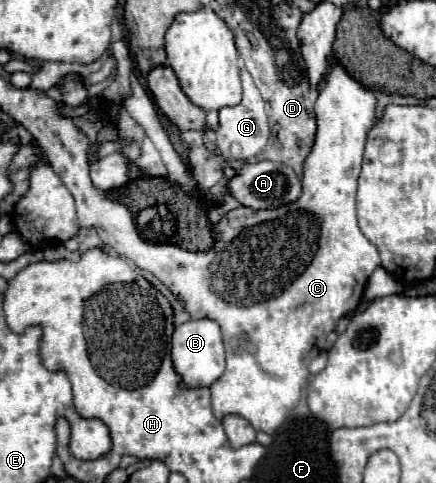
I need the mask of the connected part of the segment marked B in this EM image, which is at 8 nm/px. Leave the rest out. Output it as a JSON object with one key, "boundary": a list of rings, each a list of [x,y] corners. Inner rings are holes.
{"boundary":[[[211,318],[189,320],[177,326],[173,332],[171,356],[175,360],[175,370],[183,376],[183,384],[187,384],[189,388],[211,386],[225,372],[225,348],[223,348],[221,326]]]}

